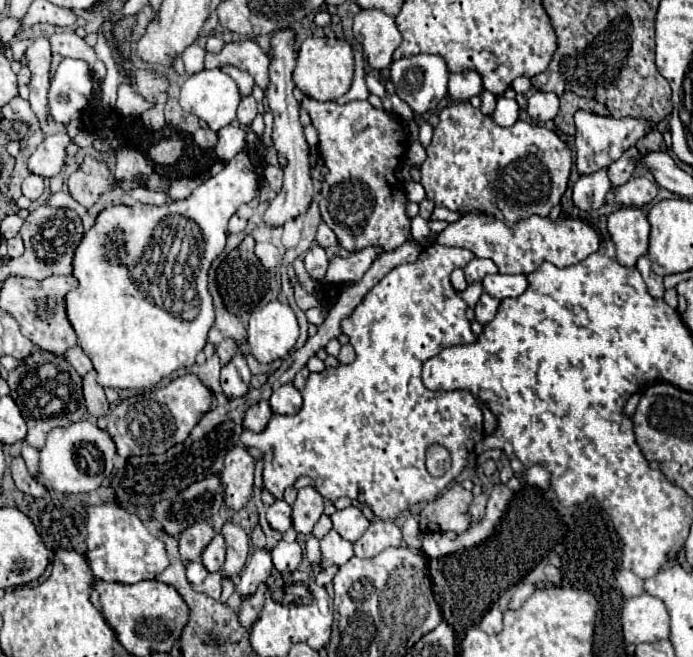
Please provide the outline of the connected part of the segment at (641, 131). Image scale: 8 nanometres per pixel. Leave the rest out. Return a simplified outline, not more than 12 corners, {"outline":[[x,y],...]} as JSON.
{"outline":[[575,114],[577,172],[593,174],[653,130],[645,118]]}

